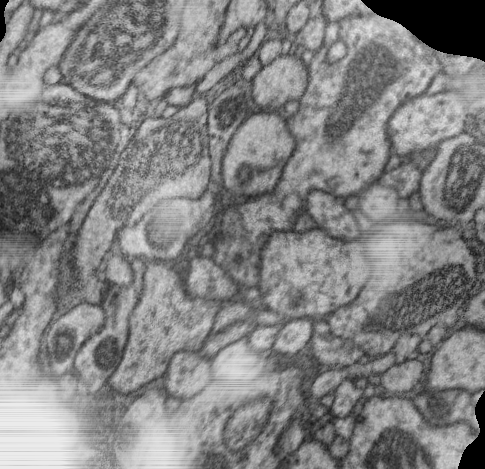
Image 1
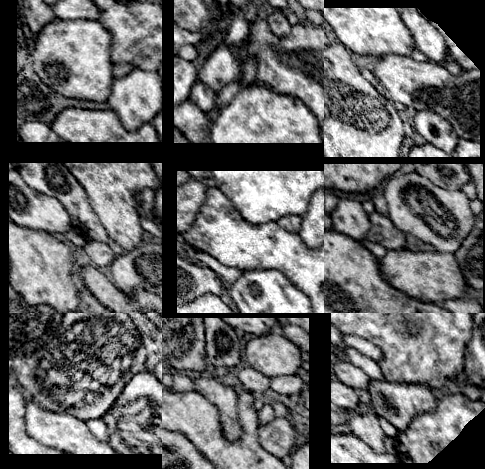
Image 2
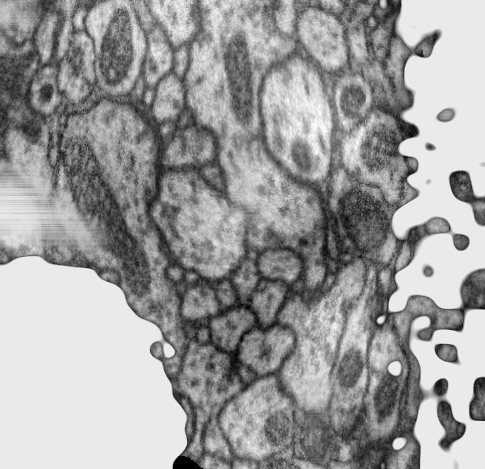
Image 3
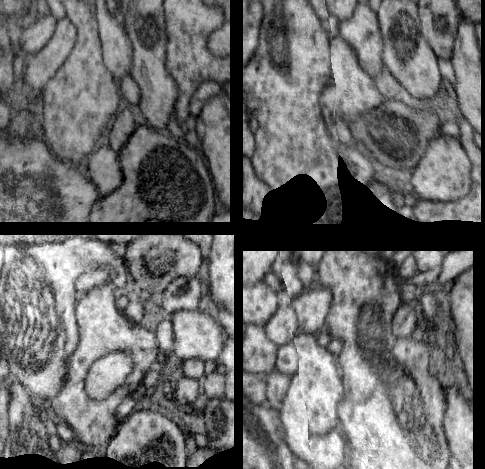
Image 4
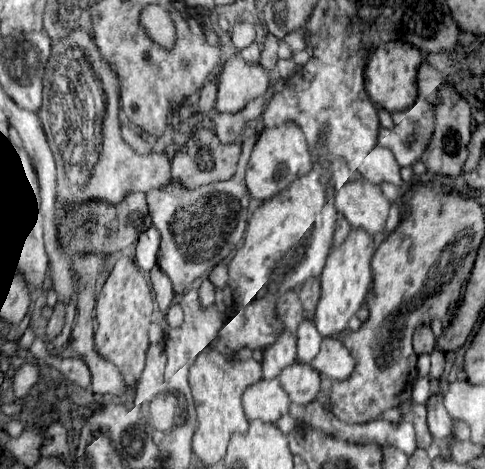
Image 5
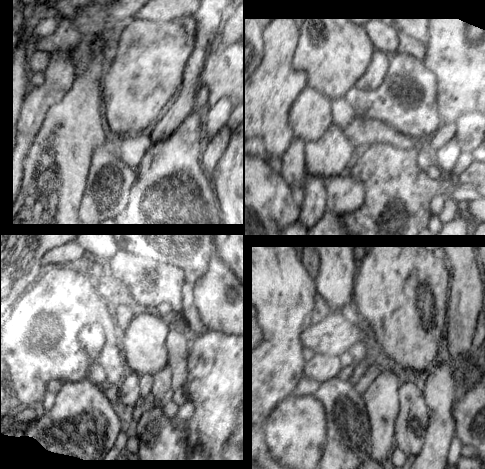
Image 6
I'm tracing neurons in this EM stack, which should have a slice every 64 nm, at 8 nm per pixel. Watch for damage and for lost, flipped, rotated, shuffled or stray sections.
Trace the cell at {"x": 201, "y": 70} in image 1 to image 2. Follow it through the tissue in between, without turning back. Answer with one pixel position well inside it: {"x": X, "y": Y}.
{"x": 244, "y": 465}

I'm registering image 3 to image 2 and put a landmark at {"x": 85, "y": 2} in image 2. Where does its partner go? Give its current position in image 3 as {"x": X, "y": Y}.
{"x": 211, "y": 442}

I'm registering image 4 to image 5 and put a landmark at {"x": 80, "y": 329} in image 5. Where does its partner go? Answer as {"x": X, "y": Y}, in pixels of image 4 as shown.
{"x": 32, "y": 87}

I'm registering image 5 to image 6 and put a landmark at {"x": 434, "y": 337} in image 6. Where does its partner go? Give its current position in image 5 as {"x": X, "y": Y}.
{"x": 470, "y": 238}

